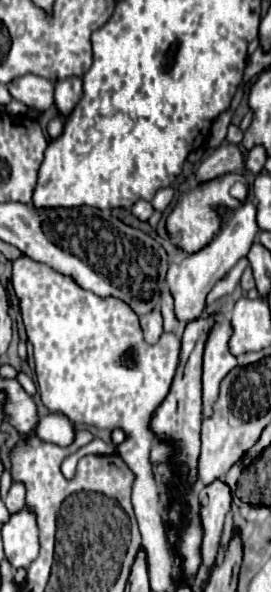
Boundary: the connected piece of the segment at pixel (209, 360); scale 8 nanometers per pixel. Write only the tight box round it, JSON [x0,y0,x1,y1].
[202,321,236,417]

